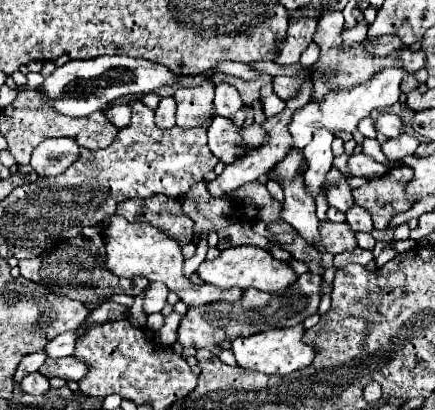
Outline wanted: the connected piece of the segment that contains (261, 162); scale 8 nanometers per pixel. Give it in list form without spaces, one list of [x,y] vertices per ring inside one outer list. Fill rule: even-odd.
[[[307,69],[307,77],[305,77],[305,81],[303,81],[303,85],[301,85],[299,95],[297,95],[295,99],[289,99],[289,101],[287,101],[287,107],[283,109],[283,113],[279,113],[279,115],[275,115],[275,117],[269,117],[269,119],[265,121],[265,125],[269,125],[269,145],[265,145],[265,149],[257,149],[257,153],[249,153],[249,157],[243,157],[241,161],[235,161],[235,163],[227,165],[225,171],[223,171],[213,183],[207,185],[209,195],[211,195],[211,197],[225,197],[229,191],[239,189],[239,187],[243,187],[245,183],[257,181],[261,175],[269,173],[269,169],[273,169],[279,161],[283,161],[285,155],[287,155],[285,149],[289,149],[289,133],[285,133],[285,129],[287,129],[287,125],[289,125],[289,117],[293,115],[293,109],[299,109],[299,107],[305,105],[305,103],[309,103],[309,69]]]

